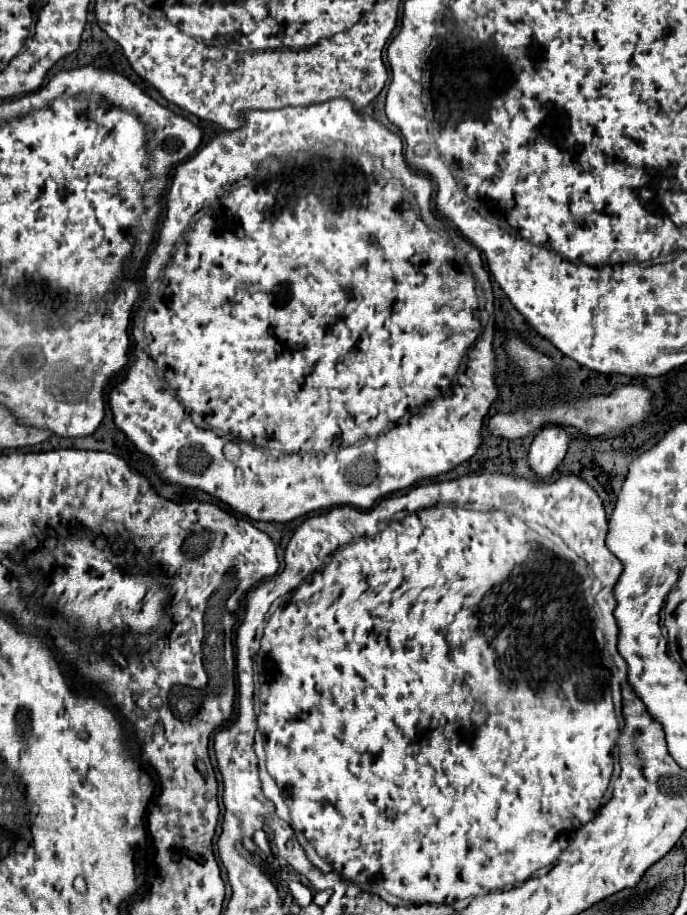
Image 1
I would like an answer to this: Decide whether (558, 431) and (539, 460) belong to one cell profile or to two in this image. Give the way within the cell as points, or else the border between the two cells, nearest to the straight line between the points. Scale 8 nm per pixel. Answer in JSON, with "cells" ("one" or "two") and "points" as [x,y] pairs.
{"cells":"one","points":[[538,458]]}

